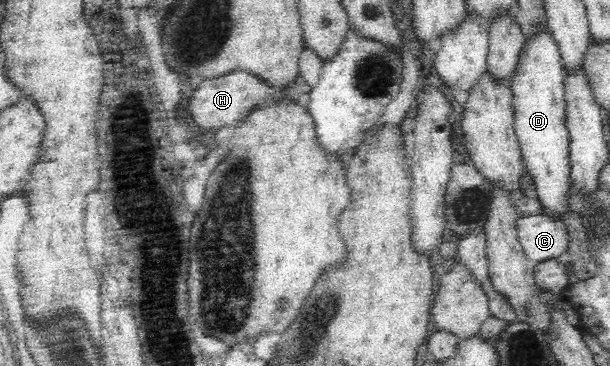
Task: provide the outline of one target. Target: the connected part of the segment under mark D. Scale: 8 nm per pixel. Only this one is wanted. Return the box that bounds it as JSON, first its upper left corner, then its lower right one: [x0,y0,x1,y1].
[510,22,571,218]

